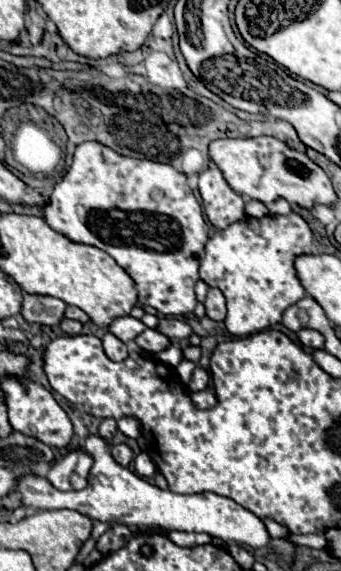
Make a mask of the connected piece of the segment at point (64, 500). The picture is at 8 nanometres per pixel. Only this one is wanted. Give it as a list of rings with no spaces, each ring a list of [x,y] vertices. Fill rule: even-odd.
[[[89,434],[83,440],[83,450],[93,458],[93,468],[89,474],[87,488],[79,492],[61,492],[53,488],[45,478],[35,474],[25,474],[19,482],[19,494],[23,498],[25,508],[33,510],[53,510],[53,508],[71,508],[77,510],[91,520],[103,520],[103,522],[119,522],[127,526],[163,526],[169,530],[185,530],[185,532],[205,532],[209,536],[221,538],[225,542],[237,542],[251,548],[267,546],[269,534],[265,530],[265,524],[261,518],[257,518],[253,512],[241,508],[237,502],[217,496],[213,492],[201,492],[201,494],[175,494],[171,490],[161,490],[159,486],[151,484],[145,478],[139,478],[129,468],[119,466],[111,452],[109,444],[99,434]]]

